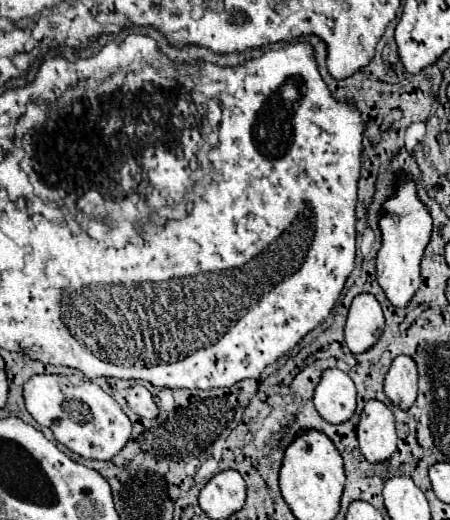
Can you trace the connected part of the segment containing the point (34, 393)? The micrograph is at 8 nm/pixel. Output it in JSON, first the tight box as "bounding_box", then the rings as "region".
{"bounding_box":[24,375,132,459],"region":[[[34,375],[24,385],[28,413],[48,427],[56,441],[84,459],[112,459],[130,439],[132,423],[122,407],[82,375]]]}

